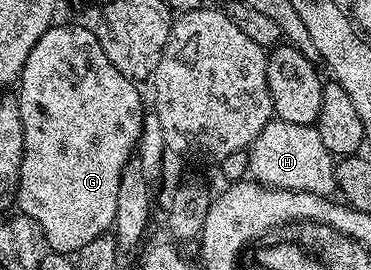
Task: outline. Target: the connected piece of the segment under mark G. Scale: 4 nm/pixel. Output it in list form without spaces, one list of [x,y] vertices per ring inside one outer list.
[[[60,24],[50,27],[40,38],[40,42],[36,42],[36,46],[32,46],[32,54],[28,54],[28,62],[22,67],[21,83],[16,88],[20,118],[24,122],[24,158],[18,175],[16,208],[21,215],[27,216],[28,219],[32,219],[38,224],[47,245],[55,253],[76,254],[84,246],[88,246],[88,242],[107,235],[113,229],[116,218],[116,190],[120,190],[122,172],[126,169],[128,161],[135,155],[138,140],[141,138],[144,107],[142,108],[142,96],[138,93],[139,85],[124,78],[124,75],[120,74],[120,71],[116,70],[116,66],[108,60],[104,50],[101,49],[93,27],[73,28],[70,24]]]

